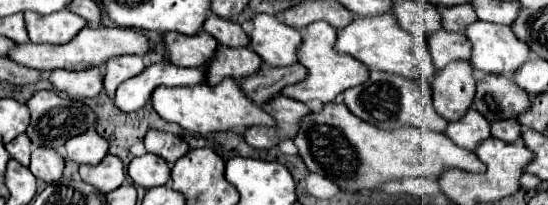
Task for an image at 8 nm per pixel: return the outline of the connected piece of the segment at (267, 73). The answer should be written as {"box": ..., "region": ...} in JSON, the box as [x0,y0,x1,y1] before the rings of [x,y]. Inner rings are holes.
{"box":[239,63,307,105],"region":[[[295,63],[289,67],[271,67],[271,69],[269,65],[263,65],[255,75],[245,77],[239,85],[245,91],[245,95],[253,99],[253,103],[263,105],[273,97],[277,97],[283,91],[283,87],[299,83],[305,77],[307,77],[307,71],[301,63]],[[259,89],[261,89],[261,95],[257,95]]]}

